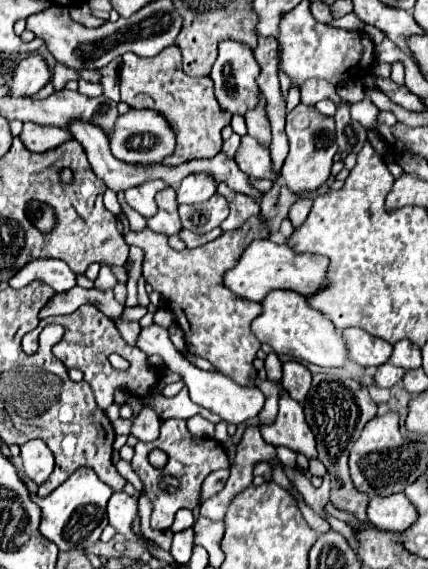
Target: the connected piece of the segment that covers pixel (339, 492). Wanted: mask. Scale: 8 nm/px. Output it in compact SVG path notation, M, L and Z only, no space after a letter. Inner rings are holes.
M316 374L312 388L304 402L304 414L310 430L316 436L318 460L332 474L330 502L340 510L350 510L360 522L368 522L366 506L370 496L356 490L348 474L348 452L360 438L360 432L368 420L376 416L376 402L370 398L368 388L352 378L338 378L332 374Z

